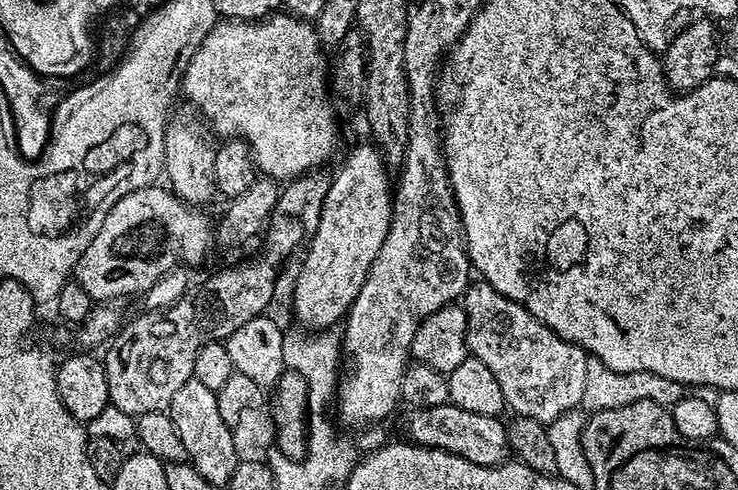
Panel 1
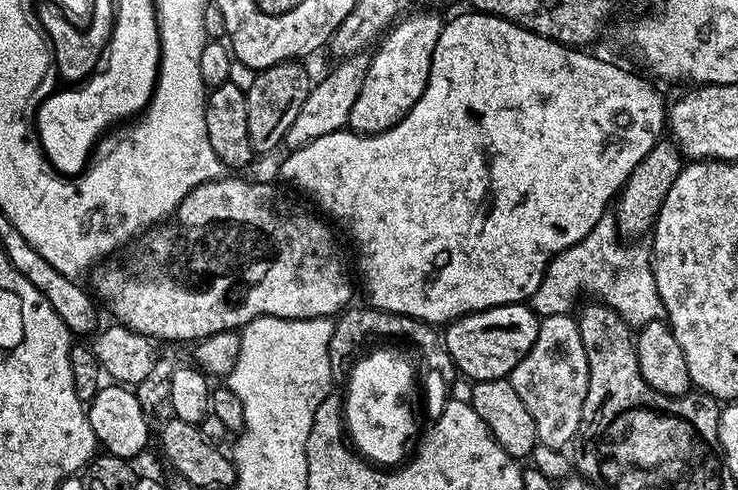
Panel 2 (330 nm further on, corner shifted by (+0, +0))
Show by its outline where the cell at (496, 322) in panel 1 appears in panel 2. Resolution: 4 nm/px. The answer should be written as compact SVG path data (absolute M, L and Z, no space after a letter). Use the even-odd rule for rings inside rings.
M568 314L545 315L538 326L538 338L534 338L534 346L530 346L522 362L514 366L510 379L518 398L522 398L526 410L530 410L530 418L534 418L537 441L551 448L567 449L567 444L569 447L575 441L576 433L580 430L582 406L586 402L588 389L586 350L582 346L582 334L575 319Z

